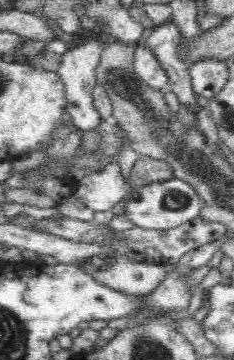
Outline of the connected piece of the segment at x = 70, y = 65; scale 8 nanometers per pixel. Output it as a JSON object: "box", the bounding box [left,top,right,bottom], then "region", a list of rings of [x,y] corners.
{"box":[57,35,104,132],"region":[[[93,35],[85,40],[77,39],[77,43],[63,54],[61,65],[57,72],[65,86],[66,111],[70,114],[74,126],[78,127],[82,132],[98,129],[98,125],[103,122],[98,111],[94,108],[93,91],[97,85],[97,67],[104,48],[104,41],[94,38]]]}

